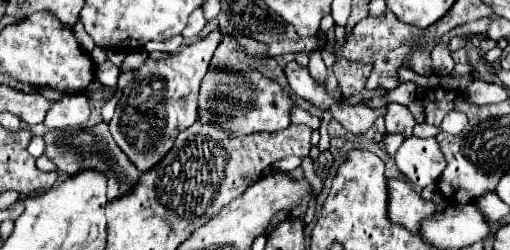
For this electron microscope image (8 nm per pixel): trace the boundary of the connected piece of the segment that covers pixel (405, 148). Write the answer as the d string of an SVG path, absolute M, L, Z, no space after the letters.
M414 135L402 143L394 155L394 161L418 189L434 185L446 167L436 139L420 139Z

